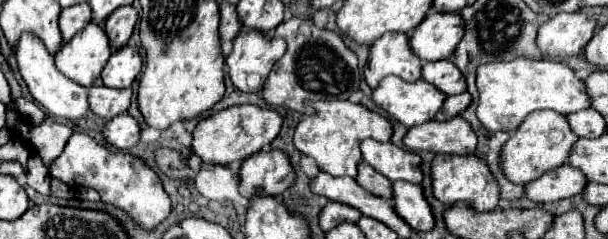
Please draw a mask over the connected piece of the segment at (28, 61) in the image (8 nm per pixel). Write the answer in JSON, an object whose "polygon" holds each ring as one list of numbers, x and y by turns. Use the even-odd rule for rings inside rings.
{"polygon":[[22,36,20,44,16,48,16,60,22,78,28,84,30,94,34,100,50,114,50,116,60,116,66,120,80,120,88,114,88,88,76,84,74,80,66,78,54,64,54,56,44,48,44,42,36,40,36,36]]}

